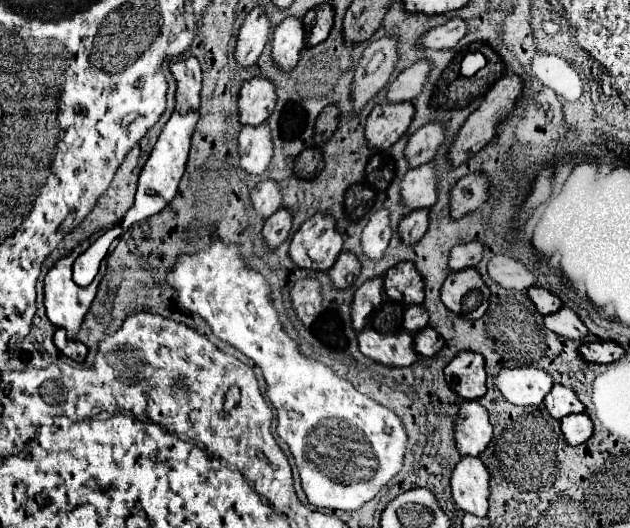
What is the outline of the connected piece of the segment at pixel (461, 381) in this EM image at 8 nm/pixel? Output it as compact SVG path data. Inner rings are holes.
M474 351L458 353L444 369L448 385L464 399L478 399L486 393L484 357Z

